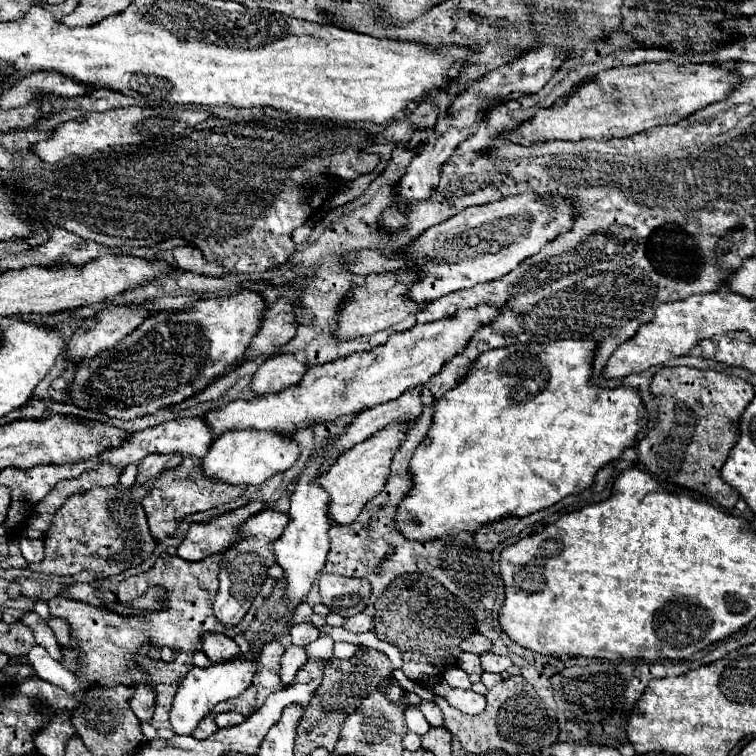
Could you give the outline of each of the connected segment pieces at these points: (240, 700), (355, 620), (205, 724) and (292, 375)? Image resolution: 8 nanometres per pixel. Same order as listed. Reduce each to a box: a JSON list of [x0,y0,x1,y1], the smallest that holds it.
[[212,686,256,716],[344,612,374,632],[194,716,218,740],[252,354,306,394]]

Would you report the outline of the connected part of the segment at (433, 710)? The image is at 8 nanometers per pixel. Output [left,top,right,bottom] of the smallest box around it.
[420,702,444,726]

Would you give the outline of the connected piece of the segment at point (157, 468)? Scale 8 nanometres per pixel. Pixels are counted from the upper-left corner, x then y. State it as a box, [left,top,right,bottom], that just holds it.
[138,454,182,482]

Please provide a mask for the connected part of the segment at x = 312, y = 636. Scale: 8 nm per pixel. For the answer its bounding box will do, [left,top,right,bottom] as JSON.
[290,622,320,646]

